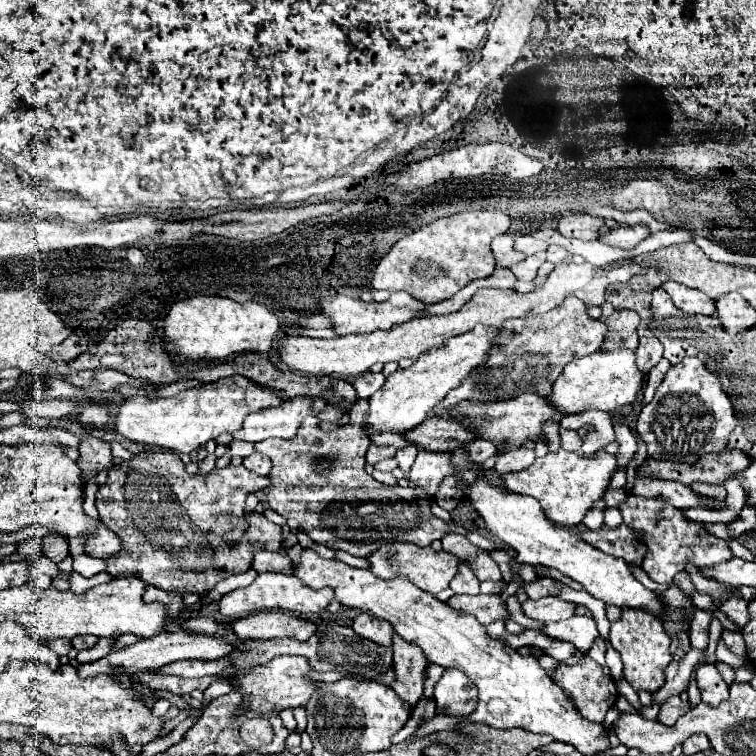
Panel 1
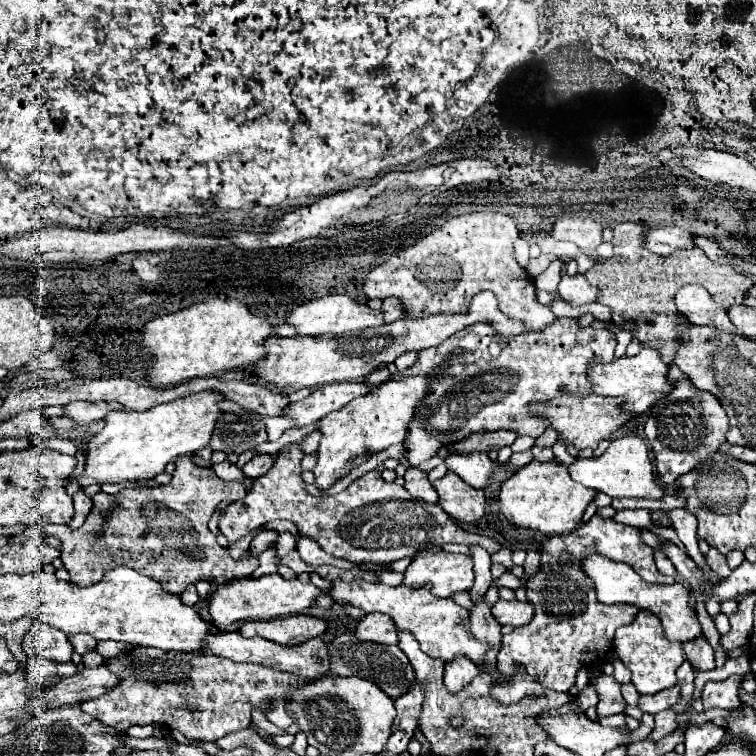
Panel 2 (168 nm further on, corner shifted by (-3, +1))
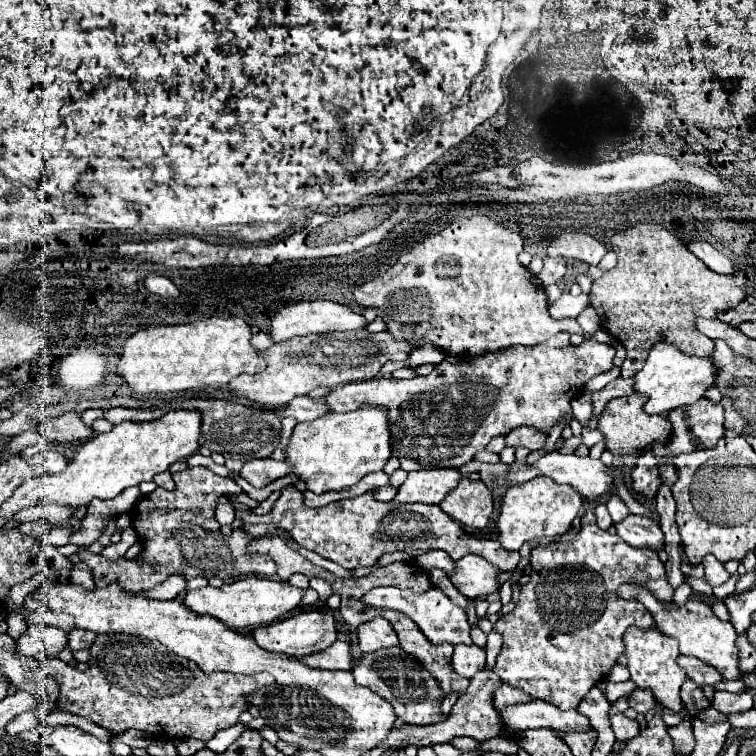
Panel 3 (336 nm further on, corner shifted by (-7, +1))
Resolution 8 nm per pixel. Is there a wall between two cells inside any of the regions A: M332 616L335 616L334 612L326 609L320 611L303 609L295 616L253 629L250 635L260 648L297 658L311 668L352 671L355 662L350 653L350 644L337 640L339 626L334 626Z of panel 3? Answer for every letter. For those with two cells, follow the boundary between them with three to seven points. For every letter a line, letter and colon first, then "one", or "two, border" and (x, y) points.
A: two, border (336, 638), (327, 648), (298, 658)

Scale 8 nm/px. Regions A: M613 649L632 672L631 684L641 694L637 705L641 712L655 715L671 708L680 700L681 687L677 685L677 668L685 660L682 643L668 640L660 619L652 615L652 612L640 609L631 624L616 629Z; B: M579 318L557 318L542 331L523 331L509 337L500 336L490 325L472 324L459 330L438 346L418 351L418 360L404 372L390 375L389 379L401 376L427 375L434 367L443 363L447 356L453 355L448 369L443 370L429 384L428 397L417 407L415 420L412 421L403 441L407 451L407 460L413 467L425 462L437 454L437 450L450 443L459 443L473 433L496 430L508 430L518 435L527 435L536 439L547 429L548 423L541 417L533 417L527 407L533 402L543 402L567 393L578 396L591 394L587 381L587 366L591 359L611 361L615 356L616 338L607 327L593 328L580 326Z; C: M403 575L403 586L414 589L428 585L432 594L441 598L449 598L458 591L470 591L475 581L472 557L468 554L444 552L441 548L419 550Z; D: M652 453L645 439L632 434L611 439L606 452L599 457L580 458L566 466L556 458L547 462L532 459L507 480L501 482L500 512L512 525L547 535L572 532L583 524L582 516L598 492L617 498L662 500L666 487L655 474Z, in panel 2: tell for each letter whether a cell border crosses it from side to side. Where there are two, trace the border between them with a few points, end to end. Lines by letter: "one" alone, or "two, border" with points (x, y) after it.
A: two, border (676, 685), (654, 694), (641, 695)
B: one
C: one
D: two, border (569, 466), (569, 475), (574, 480), (590, 487), (596, 493)

